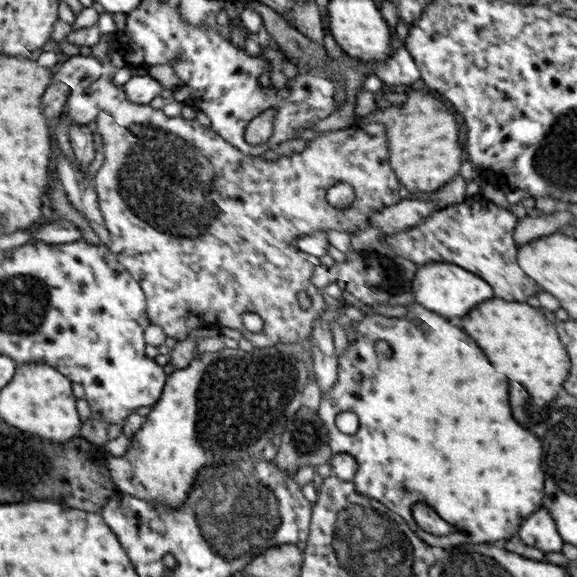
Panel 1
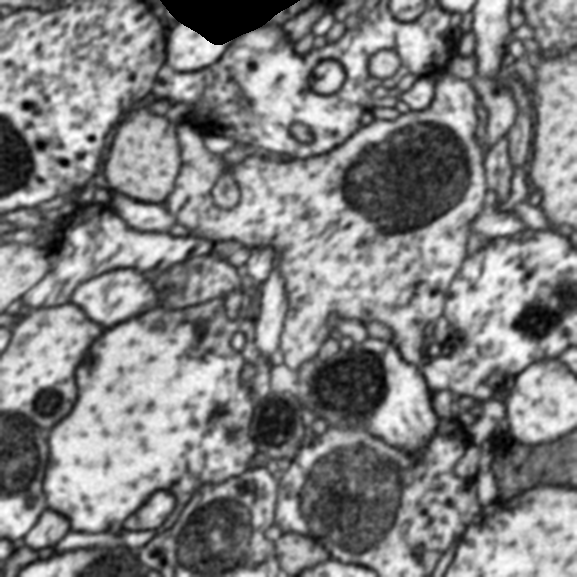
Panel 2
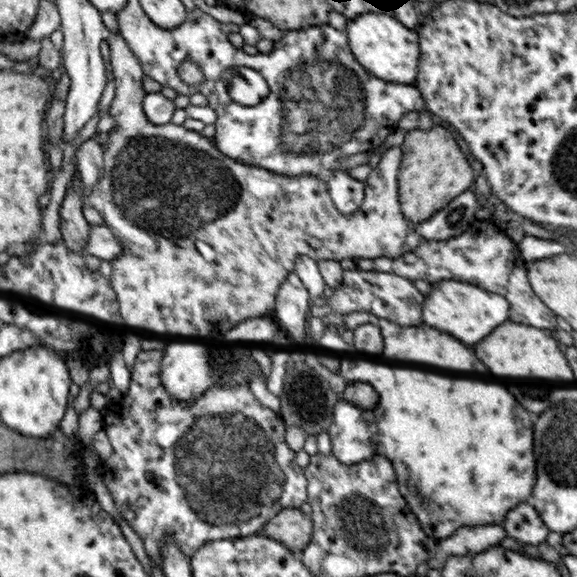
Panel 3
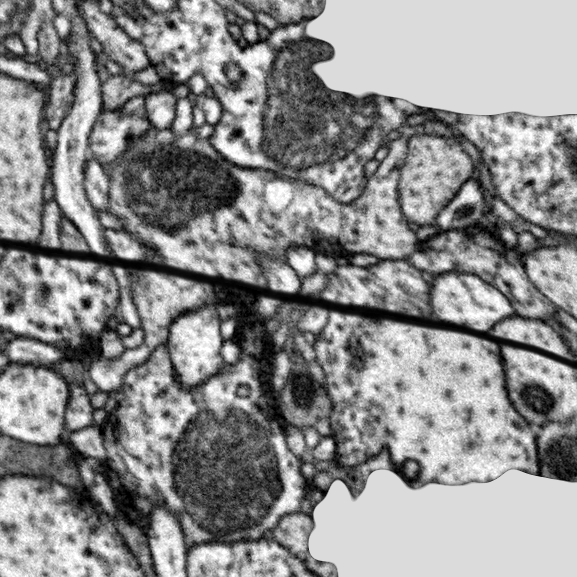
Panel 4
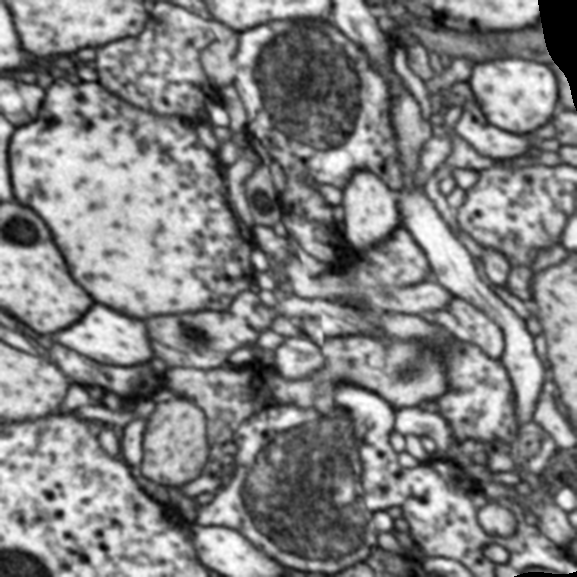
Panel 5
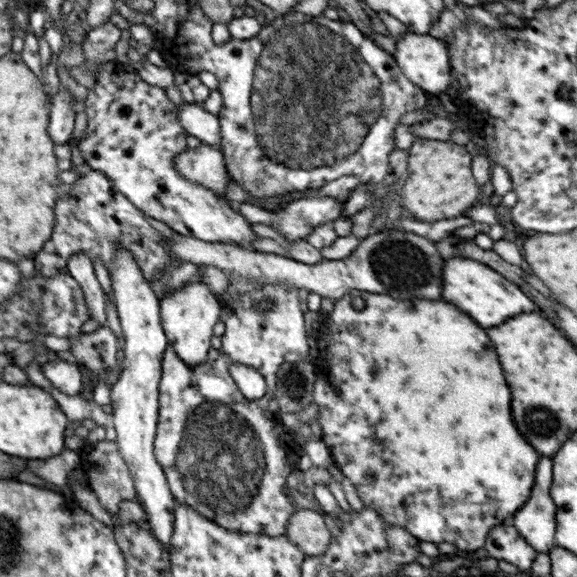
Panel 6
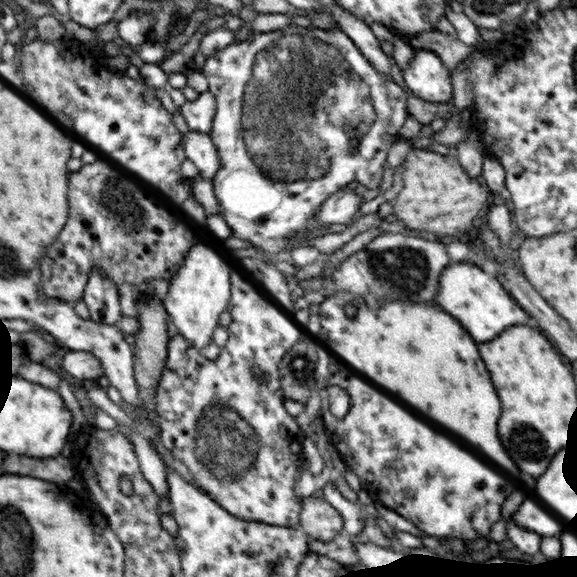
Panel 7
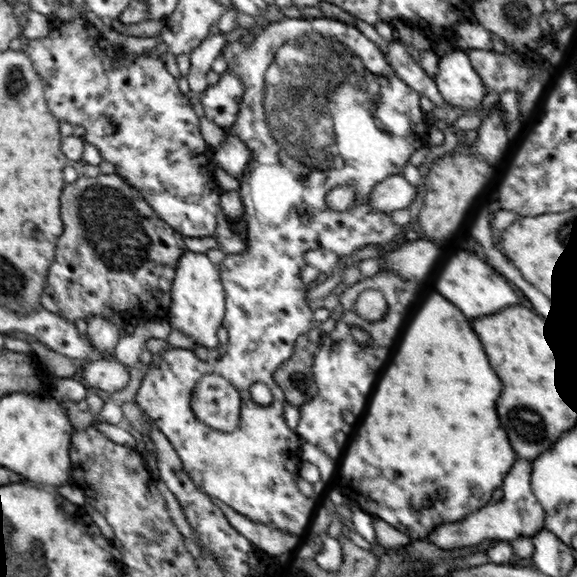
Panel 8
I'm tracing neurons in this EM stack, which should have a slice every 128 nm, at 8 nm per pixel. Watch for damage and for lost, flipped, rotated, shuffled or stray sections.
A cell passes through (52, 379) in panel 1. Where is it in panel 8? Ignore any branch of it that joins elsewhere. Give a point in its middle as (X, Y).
(30, 434)

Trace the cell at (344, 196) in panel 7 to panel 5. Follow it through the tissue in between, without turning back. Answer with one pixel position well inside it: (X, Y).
(296, 358)

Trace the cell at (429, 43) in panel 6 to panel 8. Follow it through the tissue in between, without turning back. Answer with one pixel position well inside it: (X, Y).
(461, 85)

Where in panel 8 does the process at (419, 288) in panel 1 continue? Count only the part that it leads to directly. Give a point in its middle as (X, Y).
(463, 279)

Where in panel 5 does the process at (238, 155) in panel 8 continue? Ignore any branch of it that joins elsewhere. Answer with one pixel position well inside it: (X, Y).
(411, 420)

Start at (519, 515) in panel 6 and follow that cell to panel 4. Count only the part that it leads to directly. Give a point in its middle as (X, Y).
(567, 453)

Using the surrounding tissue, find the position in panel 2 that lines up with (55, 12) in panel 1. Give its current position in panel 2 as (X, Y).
(512, 19)

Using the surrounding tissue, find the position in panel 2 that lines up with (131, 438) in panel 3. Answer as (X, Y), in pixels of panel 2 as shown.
(448, 454)

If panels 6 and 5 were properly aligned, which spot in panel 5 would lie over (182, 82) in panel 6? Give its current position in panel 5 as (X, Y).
(435, 456)

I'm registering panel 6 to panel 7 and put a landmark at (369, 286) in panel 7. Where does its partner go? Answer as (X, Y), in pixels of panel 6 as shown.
(377, 276)

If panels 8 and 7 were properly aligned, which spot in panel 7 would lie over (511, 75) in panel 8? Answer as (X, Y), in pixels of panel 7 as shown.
(488, 76)

